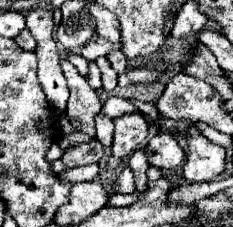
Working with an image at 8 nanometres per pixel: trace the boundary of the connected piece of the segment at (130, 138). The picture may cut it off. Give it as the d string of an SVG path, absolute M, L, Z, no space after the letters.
M134 112L133 114L126 114L124 116L116 118L114 120L114 144L112 144L112 156L108 160L108 168L104 174L104 178L108 178L110 182L106 182L106 190L110 194L114 194L112 190L112 182L116 180L118 176L118 166L120 166L120 160L128 154L132 154L134 150L138 150L144 140L146 140L146 134L148 134L148 124L146 124L146 118L140 114L140 112Z

